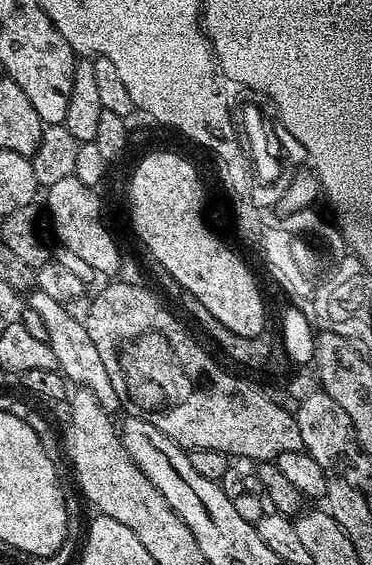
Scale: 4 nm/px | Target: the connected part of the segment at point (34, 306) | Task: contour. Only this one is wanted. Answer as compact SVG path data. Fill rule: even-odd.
M34 289L28 292L27 299L29 299L28 310L39 313L39 317L43 317L43 325L47 325L47 341L55 353L57 370L69 380L70 384L85 387L91 393L95 393L95 397L105 406L106 411L116 412L119 387L115 382L114 372L109 371L107 365L103 365L103 357L99 349L95 349L95 341L91 341L91 333L87 333L85 324L75 321L67 313L65 304L54 301L47 293Z

